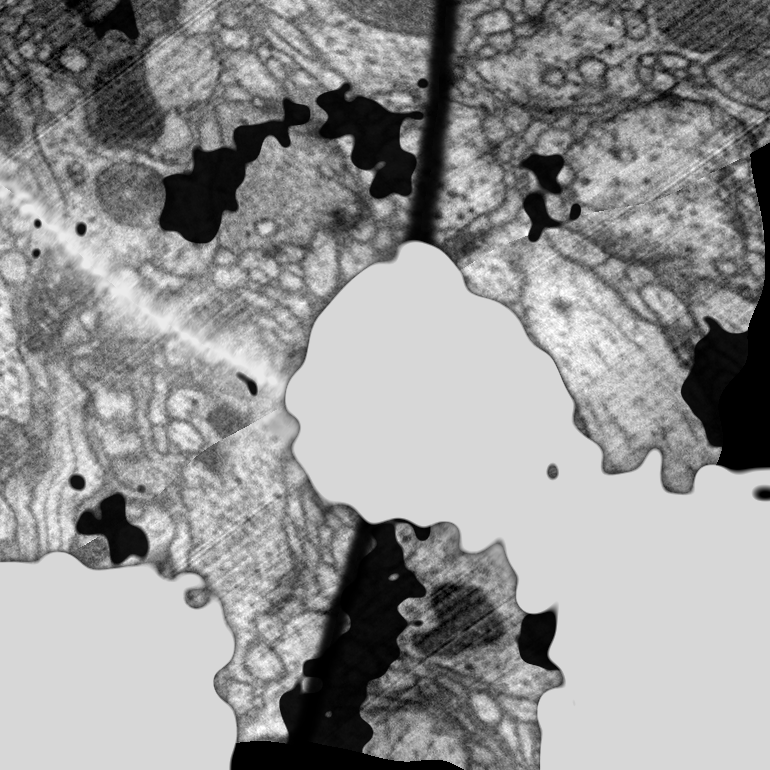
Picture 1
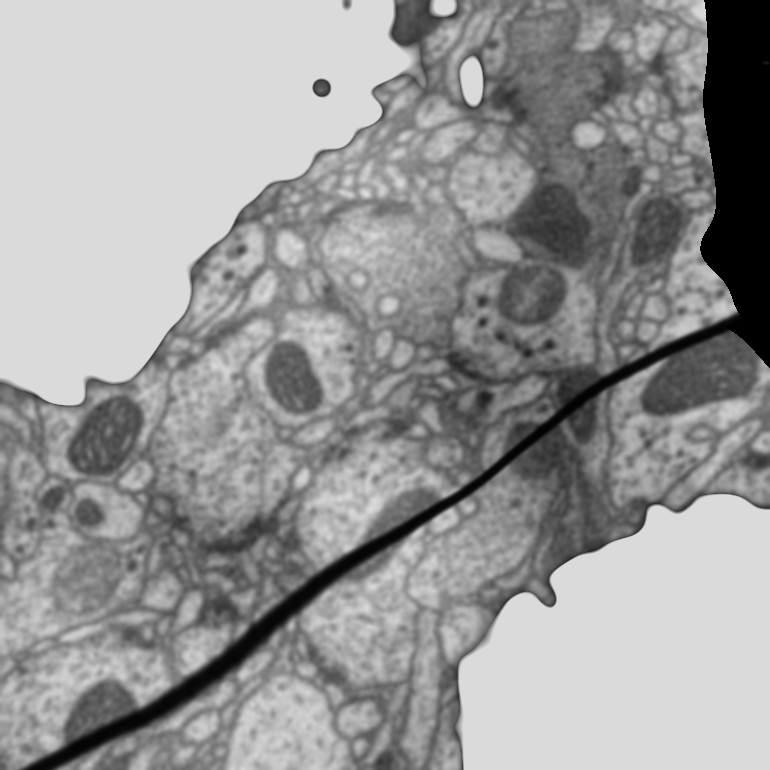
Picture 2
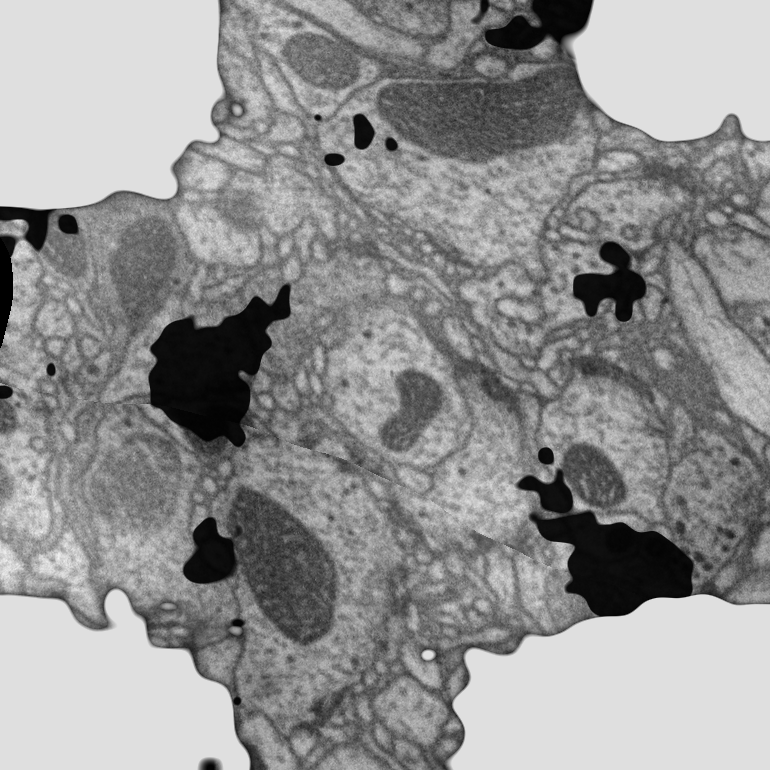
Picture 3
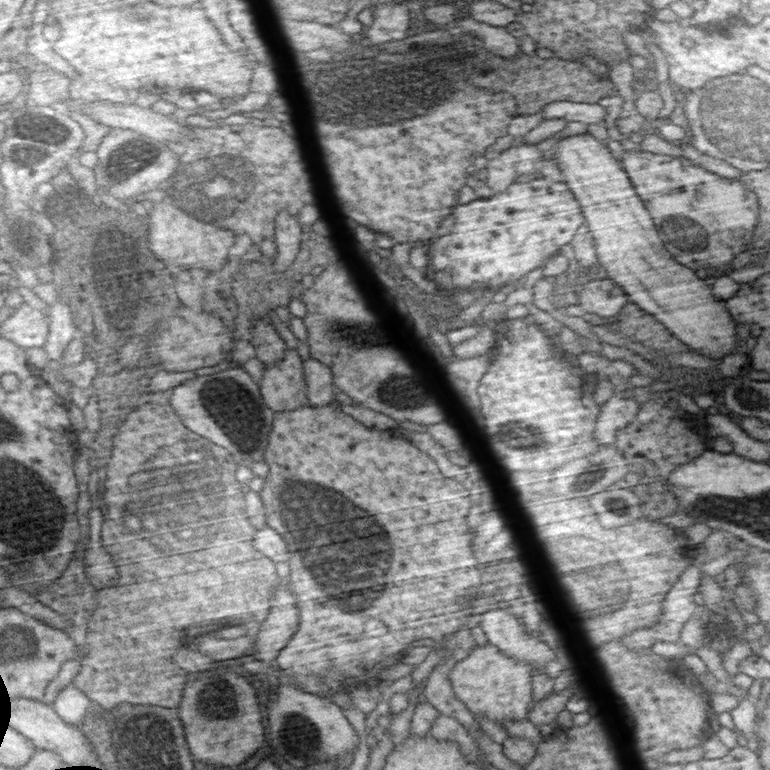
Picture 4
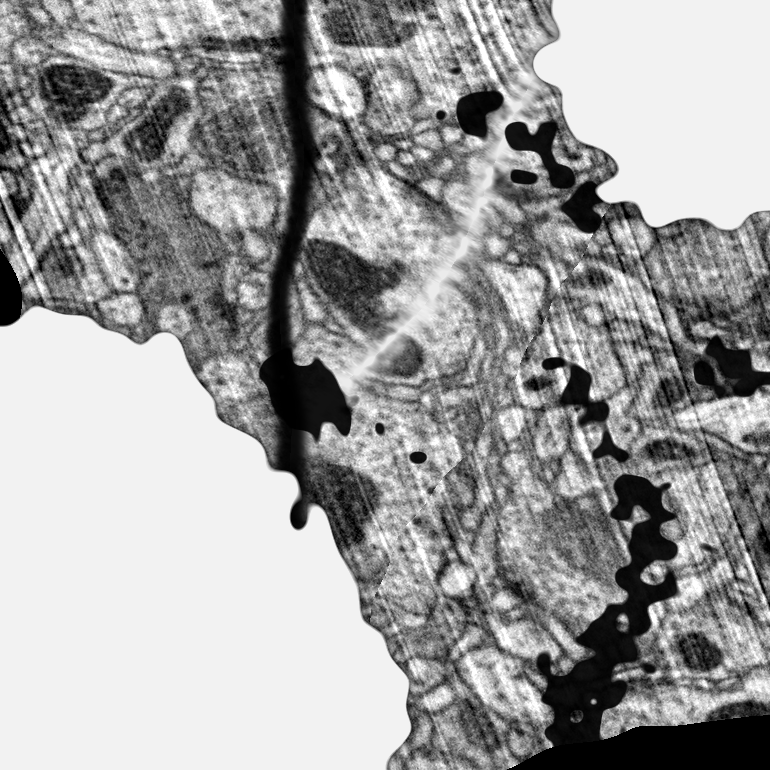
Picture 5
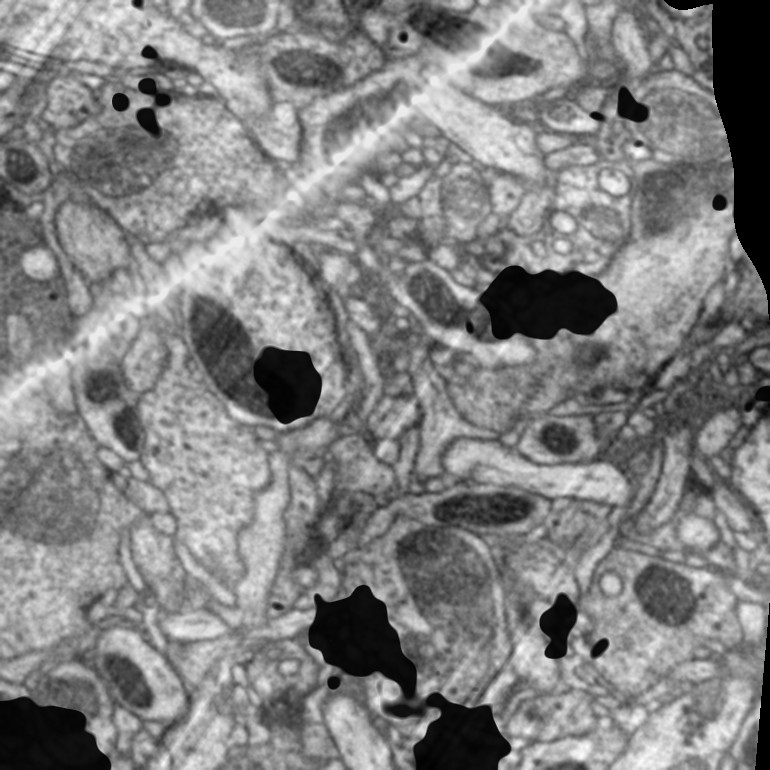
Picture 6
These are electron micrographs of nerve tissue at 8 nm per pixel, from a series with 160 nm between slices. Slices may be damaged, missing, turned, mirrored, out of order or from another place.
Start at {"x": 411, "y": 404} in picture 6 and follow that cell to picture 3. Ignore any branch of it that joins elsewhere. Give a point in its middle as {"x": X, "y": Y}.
{"x": 602, "y": 439}

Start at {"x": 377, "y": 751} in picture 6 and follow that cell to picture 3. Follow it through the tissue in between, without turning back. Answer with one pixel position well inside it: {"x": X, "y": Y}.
{"x": 408, "y": 711}

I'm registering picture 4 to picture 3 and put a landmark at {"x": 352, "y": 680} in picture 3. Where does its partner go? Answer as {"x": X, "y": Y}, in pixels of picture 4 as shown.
{"x": 418, "y": 644}

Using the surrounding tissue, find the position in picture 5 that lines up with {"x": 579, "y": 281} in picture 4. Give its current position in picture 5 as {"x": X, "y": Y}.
{"x": 612, "y": 222}

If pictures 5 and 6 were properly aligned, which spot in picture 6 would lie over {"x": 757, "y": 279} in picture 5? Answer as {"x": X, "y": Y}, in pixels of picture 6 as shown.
{"x": 642, "y": 348}

